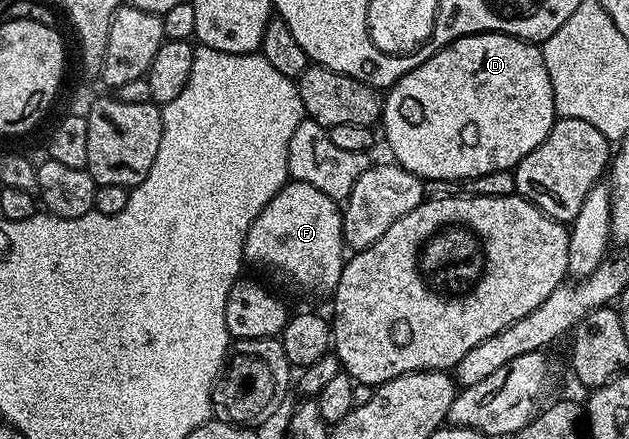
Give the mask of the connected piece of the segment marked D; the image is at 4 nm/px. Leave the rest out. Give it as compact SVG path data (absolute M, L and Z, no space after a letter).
M469 34L456 39L449 46L435 49L431 58L424 60L424 64L412 68L412 72L408 72L397 84L389 87L387 94L390 95L385 95L382 104L380 130L382 126L383 132L386 133L386 142L394 153L393 161L426 182L475 178L497 170L513 170L520 160L524 160L524 156L528 156L528 152L532 152L532 148L536 148L546 139L556 121L552 81L545 68L541 49L535 43L523 42L511 34Z

